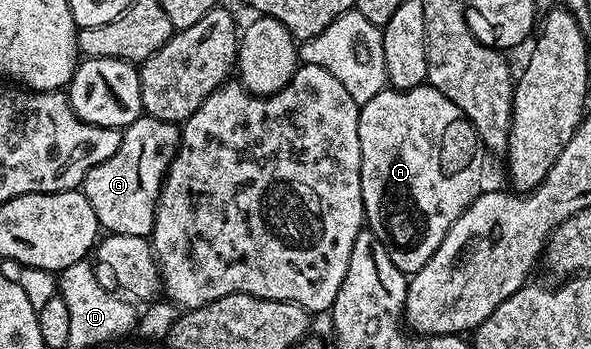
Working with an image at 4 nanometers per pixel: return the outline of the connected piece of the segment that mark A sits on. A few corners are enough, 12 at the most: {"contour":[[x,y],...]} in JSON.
{"contour":[[430,84],[360,106],[367,228],[417,273],[481,192],[476,129]]}

